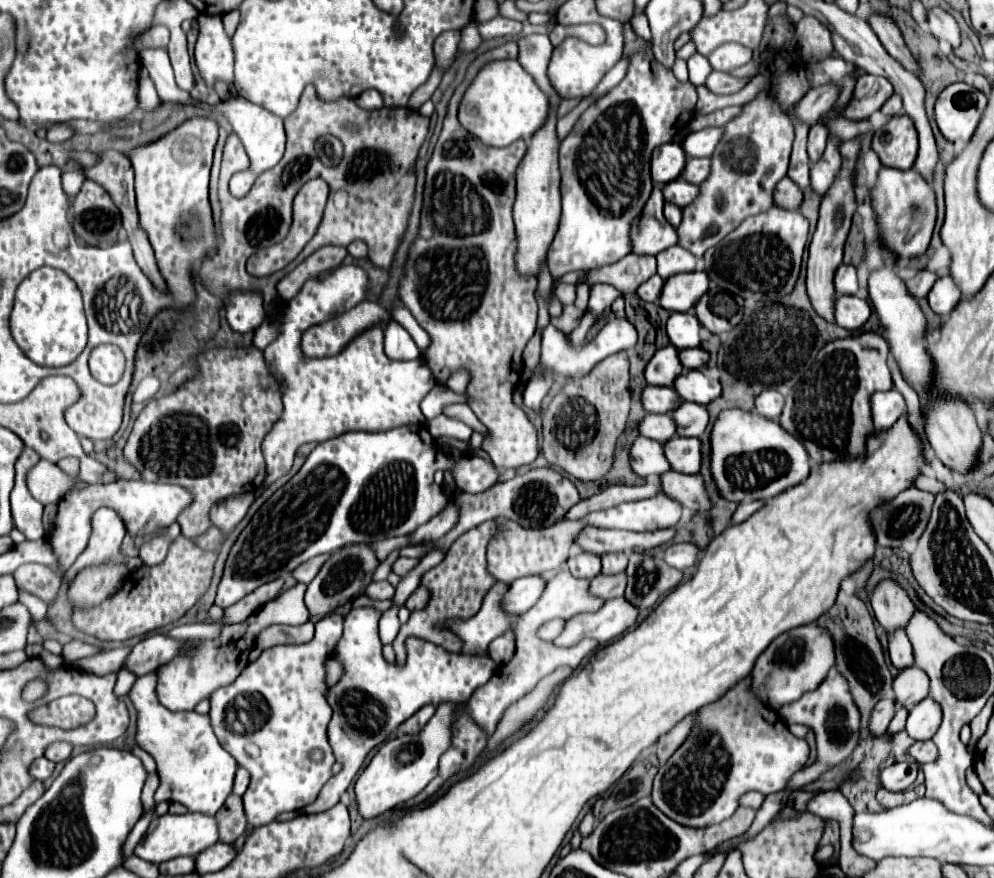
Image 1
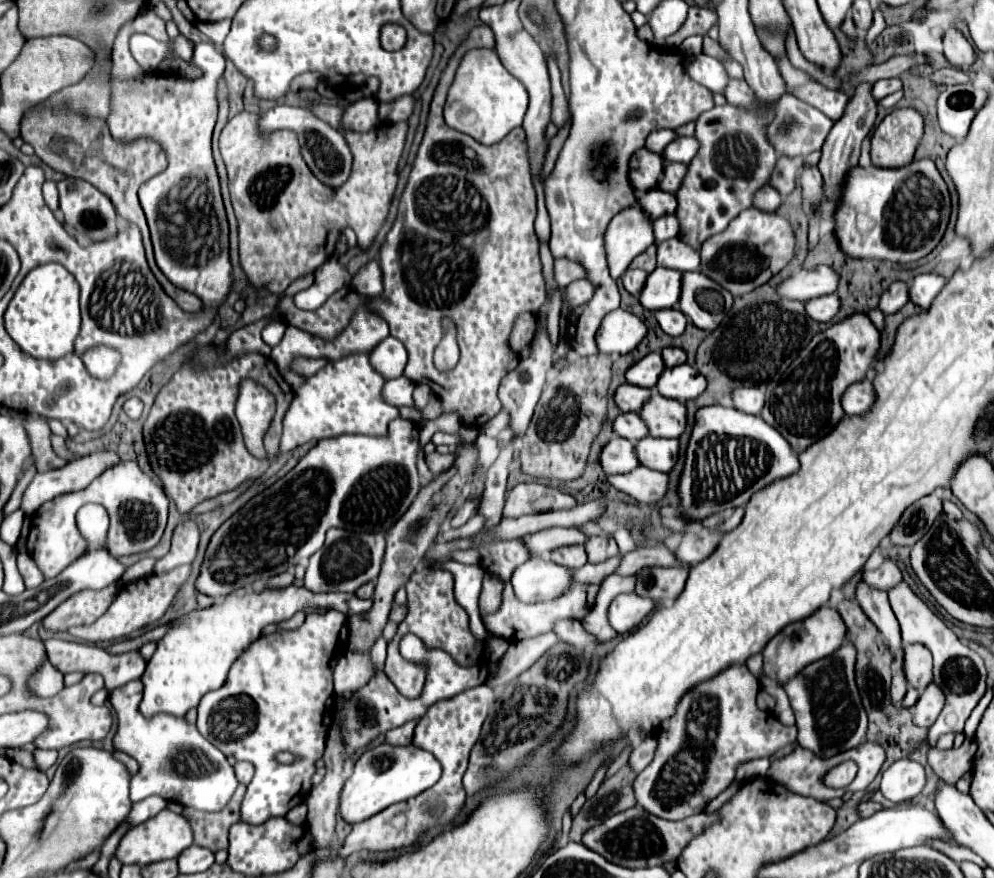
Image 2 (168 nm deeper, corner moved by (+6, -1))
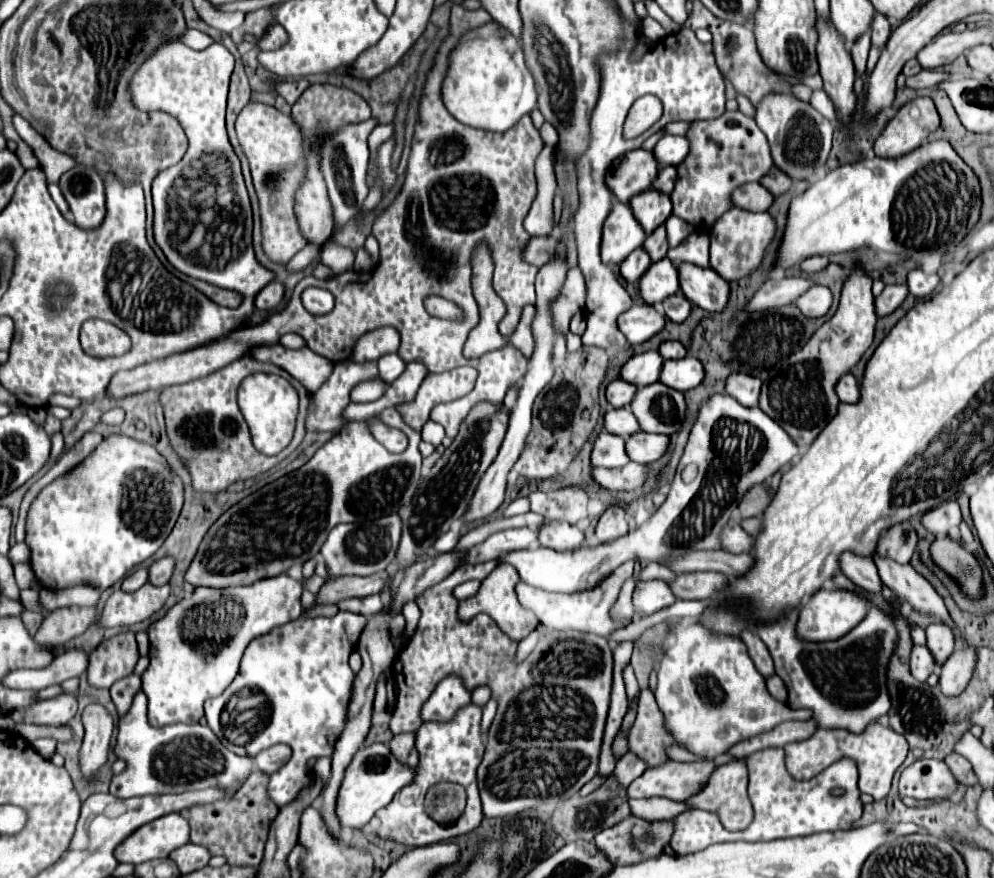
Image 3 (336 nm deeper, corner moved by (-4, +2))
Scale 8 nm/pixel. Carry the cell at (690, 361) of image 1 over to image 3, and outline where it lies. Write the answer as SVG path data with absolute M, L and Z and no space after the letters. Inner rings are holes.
M664 341L660 347L658 347L658 353L664 357L664 359L682 359L686 355L686 349L680 341Z

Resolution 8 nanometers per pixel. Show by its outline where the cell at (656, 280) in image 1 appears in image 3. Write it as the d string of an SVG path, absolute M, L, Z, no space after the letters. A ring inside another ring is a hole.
M640 247L640 249L632 251L632 253L626 257L624 265L620 265L620 275L622 275L628 283L636 283L636 281L644 275L644 271L650 267L650 263L652 263L652 261L650 261L646 249Z

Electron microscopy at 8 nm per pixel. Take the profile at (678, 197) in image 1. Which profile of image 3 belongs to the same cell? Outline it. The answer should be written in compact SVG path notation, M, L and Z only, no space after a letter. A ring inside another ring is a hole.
M654 189L638 193L636 197L632 197L632 201L628 201L628 205L632 205L632 213L636 213L636 219L640 221L640 225L644 225L646 233L652 233L672 213L670 197Z

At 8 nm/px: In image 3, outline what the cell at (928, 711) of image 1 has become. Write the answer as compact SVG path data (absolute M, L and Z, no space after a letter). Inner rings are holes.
M956 649L940 669L940 689L944 695L958 695L970 683L978 657L976 649Z

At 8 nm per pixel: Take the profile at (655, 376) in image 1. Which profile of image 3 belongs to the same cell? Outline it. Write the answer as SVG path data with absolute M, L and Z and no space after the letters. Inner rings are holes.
M646 351L640 355L632 355L620 369L620 379L644 387L650 383L656 383L662 371L662 355L658 351Z

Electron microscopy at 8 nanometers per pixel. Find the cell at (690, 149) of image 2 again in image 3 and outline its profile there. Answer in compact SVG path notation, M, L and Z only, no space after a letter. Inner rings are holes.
M664 135L652 153L656 153L656 161L660 161L660 165L678 165L688 155L688 139Z

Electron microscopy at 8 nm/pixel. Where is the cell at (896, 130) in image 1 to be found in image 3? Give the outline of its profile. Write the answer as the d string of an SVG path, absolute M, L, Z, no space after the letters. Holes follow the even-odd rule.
M930 97L912 99L888 121L874 143L874 151L880 157L902 157L922 145L938 127L940 117L934 101Z

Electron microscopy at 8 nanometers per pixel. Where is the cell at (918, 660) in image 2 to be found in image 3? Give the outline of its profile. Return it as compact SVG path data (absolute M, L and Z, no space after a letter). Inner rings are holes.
M928 625L926 635L928 635L928 649L932 651L938 665L942 665L954 651L952 629L948 629L948 625Z

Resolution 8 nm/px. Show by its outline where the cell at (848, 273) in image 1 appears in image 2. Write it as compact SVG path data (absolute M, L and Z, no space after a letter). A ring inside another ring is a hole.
M816 266L816 268L802 268L792 278L780 284L778 294L784 298L794 300L812 300L818 296L834 294L840 284L840 274L830 266Z

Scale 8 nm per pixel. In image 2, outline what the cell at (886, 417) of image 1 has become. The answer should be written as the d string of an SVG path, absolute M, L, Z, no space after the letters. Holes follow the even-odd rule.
M869 370L864 382L852 384L846 390L846 394L842 398L842 406L848 416L862 416L874 406L874 400L876 400L872 384L874 376L874 371Z

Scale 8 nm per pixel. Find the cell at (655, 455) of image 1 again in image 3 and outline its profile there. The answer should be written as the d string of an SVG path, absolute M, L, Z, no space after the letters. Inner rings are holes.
M602 431L594 441L590 461L594 467L608 467L608 469L626 465L630 461L626 455L626 439Z

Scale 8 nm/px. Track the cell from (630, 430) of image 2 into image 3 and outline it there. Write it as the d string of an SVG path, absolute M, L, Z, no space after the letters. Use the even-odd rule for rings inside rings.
M622 407L622 409L608 409L606 411L604 429L612 435L620 435L620 437L628 439L632 433L640 431L640 425L638 425L636 417L632 415L632 411L628 407Z

